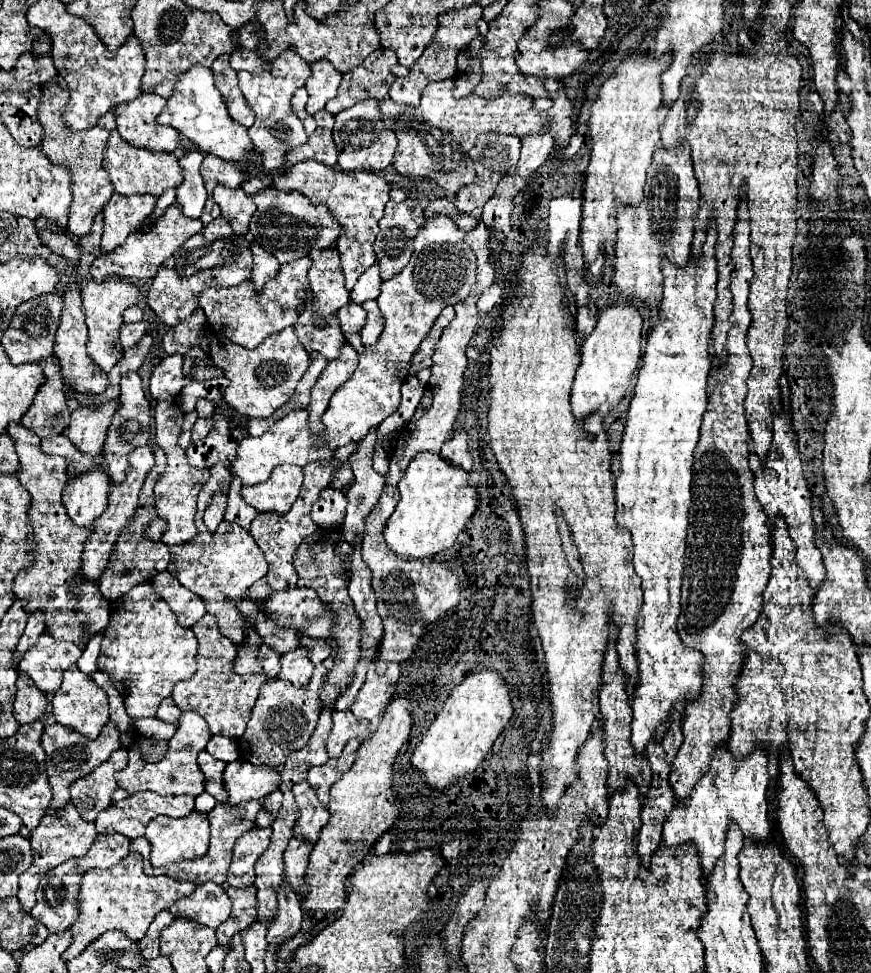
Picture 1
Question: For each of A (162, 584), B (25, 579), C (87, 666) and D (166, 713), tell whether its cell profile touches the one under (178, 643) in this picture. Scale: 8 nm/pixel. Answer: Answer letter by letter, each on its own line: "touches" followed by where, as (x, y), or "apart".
A: touches (169, 607)
B: touches (109, 616)
C: touches (99, 651)
D: touches (160, 704)

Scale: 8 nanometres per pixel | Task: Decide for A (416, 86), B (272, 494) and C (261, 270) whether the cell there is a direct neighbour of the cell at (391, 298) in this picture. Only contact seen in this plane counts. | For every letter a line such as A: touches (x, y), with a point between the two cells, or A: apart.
A: apart
B: touches (271, 473)
C: apart

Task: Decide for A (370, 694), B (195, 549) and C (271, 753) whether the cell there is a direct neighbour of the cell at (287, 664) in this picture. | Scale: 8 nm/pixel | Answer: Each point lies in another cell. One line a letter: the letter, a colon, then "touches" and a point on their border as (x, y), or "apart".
A: apart
B: apart
C: touches (295, 685)

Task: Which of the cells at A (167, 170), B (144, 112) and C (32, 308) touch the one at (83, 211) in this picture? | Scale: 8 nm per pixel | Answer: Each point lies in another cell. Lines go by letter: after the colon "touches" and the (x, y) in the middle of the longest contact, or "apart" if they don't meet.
A: touches (102, 161)
B: touches (114, 118)
C: apart

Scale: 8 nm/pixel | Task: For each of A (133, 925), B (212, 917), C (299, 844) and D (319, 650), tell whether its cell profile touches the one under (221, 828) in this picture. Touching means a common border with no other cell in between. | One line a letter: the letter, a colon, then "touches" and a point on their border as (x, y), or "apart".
A: touches (160, 874)
B: touches (209, 881)
C: apart
D: apart

